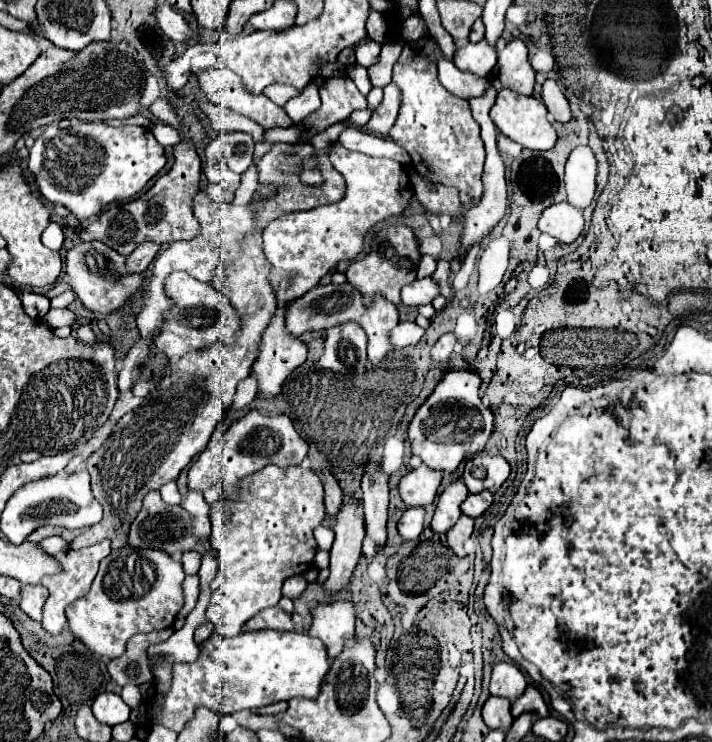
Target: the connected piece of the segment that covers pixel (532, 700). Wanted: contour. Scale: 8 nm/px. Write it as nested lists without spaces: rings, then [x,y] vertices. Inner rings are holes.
[[[529,686],[513,704],[511,704],[511,714],[517,718],[523,712],[531,712],[535,716],[549,716],[549,708],[539,692],[539,688]]]

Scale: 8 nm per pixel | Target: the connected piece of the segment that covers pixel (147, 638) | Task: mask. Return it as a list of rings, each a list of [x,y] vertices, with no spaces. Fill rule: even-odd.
[[[165,628],[159,632],[151,632],[151,634],[135,634],[129,642],[127,642],[127,652],[123,652],[123,656],[111,660],[107,664],[107,672],[109,676],[119,684],[145,684],[151,680],[151,672],[147,668],[147,648],[151,644],[159,644],[163,640],[167,640],[175,630],[173,628]]]

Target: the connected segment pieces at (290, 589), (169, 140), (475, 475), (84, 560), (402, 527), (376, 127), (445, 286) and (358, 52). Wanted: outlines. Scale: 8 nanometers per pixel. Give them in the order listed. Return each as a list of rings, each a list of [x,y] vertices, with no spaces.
[[[291,576],[283,582],[283,588],[281,588],[281,596],[283,598],[289,598],[289,600],[295,600],[303,594],[303,590],[307,588],[307,580],[303,580],[303,576]]]
[[[157,122],[151,132],[157,136],[157,140],[159,140],[163,146],[175,146],[175,144],[181,140],[181,138],[179,138],[179,132],[177,132],[175,128],[171,128],[171,126],[167,126],[167,124],[161,124],[161,122]]]
[[[479,452],[471,456],[465,464],[463,480],[471,494],[489,490],[495,492],[509,476],[509,464],[503,456],[489,456],[487,452]]]
[[[101,540],[99,544],[87,546],[87,548],[81,548],[81,550],[73,550],[73,548],[71,548],[71,542],[69,542],[61,552],[55,554],[55,560],[59,562],[61,570],[59,570],[57,574],[45,576],[45,578],[41,580],[41,584],[49,590],[49,598],[47,598],[47,602],[45,602],[45,606],[43,606],[43,622],[41,622],[47,632],[59,634],[59,632],[65,628],[65,620],[67,620],[67,618],[65,618],[65,606],[71,604],[73,600],[77,600],[79,596],[83,596],[83,594],[89,590],[89,586],[91,586],[91,582],[93,582],[93,578],[95,578],[95,574],[97,574],[99,562],[101,562],[109,552],[111,552],[111,540]]]
[[[421,506],[407,508],[403,512],[403,516],[399,518],[399,524],[397,524],[401,538],[405,538],[405,540],[419,538],[419,534],[423,532],[423,516],[425,516],[425,510]]]
[[[391,82],[389,86],[383,88],[383,102],[379,104],[379,108],[373,112],[367,128],[379,134],[387,134],[389,128],[395,124],[397,112],[399,112],[399,88]]]
[[[439,262],[439,264],[437,264],[437,270],[433,272],[431,278],[439,284],[441,294],[443,294],[445,298],[449,298],[449,264],[447,264],[447,262]]]
[[[369,40],[367,44],[359,44],[355,48],[355,56],[357,56],[357,64],[361,66],[373,66],[379,62],[379,52],[381,52],[381,46],[373,40]]]

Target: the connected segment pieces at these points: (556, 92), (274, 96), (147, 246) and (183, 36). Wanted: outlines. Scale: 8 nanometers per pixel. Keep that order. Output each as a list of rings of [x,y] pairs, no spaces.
[[[545,80],[543,90],[541,90],[541,100],[543,100],[543,104],[547,106],[547,110],[549,110],[549,114],[551,114],[551,118],[553,118],[555,122],[565,124],[565,122],[571,120],[569,102],[567,102],[567,98],[563,96],[561,88],[559,88],[553,80]]]
[[[271,84],[271,86],[267,86],[265,90],[263,90],[263,94],[273,102],[273,104],[277,104],[277,106],[285,106],[291,98],[295,98],[295,96],[299,96],[303,92],[303,88],[291,88],[291,86],[287,86],[287,84]]]
[[[143,242],[139,244],[129,256],[127,256],[127,274],[139,274],[139,272],[145,272],[147,266],[153,262],[155,254],[159,252],[159,246],[155,246],[153,242]]]
[[[157,4],[153,10],[153,18],[157,20],[157,26],[161,28],[161,32],[169,36],[173,42],[185,42],[193,34],[193,30],[183,20],[183,16],[169,6]]]

